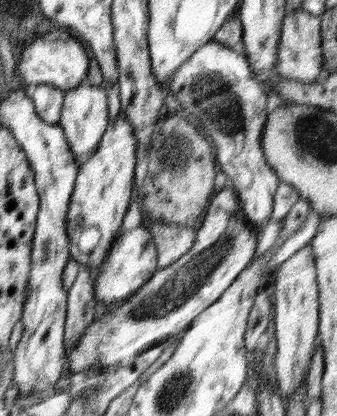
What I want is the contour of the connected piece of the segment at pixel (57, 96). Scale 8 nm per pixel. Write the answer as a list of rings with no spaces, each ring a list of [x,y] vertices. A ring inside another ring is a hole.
[[[38,84],[30,91],[36,113],[50,125],[58,125],[62,116],[65,95],[65,91],[51,84]]]

